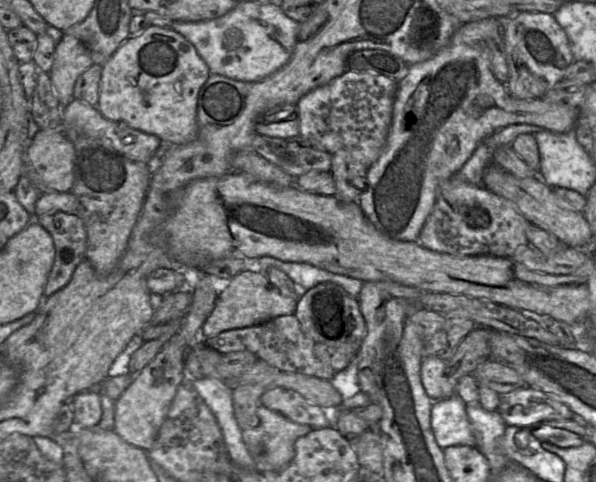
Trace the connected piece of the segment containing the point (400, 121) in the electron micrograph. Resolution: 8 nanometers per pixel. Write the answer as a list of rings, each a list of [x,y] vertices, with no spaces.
[[[486,18],[462,23],[446,47],[425,61],[409,65],[408,74],[398,82],[385,145],[378,159],[367,169],[367,186],[357,202],[371,224],[387,237],[418,242],[420,231],[436,202],[441,180],[457,173],[480,142],[502,126],[530,124],[556,133],[566,133],[575,127],[579,108],[541,98],[514,99],[509,95],[506,84],[495,77],[489,41],[504,38],[505,19]]]

